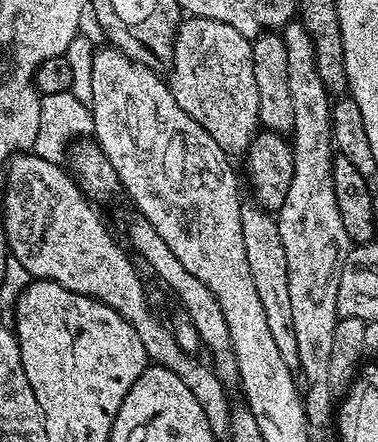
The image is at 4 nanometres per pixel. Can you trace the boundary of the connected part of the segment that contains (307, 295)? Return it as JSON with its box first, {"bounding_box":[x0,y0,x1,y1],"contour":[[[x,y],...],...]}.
{"bounding_box":[277,19,353,426],"contour":[[[292,19],[282,26],[281,36],[289,59],[289,92],[293,98],[293,183],[289,183],[289,195],[277,210],[281,231],[281,244],[285,247],[285,263],[289,267],[289,300],[293,303],[293,332],[297,334],[298,372],[301,374],[303,413],[308,426],[332,424],[333,398],[329,391],[329,358],[333,352],[333,331],[340,315],[337,311],[337,287],[341,287],[341,271],[345,259],[351,253],[353,242],[341,223],[341,211],[337,211],[337,194],[333,191],[333,163],[337,156],[331,135],[332,94],[328,93],[321,74],[317,71],[315,44],[302,20]]]}

